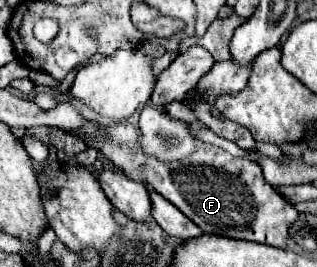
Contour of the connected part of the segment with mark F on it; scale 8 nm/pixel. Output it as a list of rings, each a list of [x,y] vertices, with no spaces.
[[[117,121],[107,125],[97,123],[97,129],[99,131],[95,137],[85,135],[79,129],[65,129],[65,133],[85,141],[89,147],[95,147],[119,171],[129,175],[129,179],[155,189],[185,217],[199,225],[203,233],[265,243],[281,249],[287,245],[289,225],[299,217],[299,211],[263,179],[257,163],[233,157],[221,147],[203,143],[199,139],[195,153],[181,161],[165,163],[141,149],[139,125],[135,121]]]

